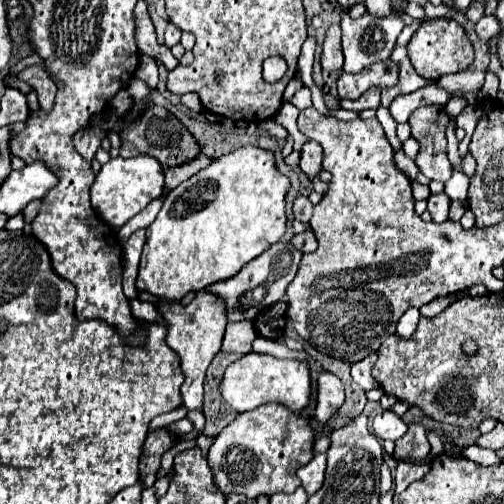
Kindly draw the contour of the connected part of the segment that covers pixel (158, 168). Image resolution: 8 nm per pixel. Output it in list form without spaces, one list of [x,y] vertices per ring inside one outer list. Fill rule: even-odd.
[[[136,155],[130,159],[110,159],[102,165],[96,181],[92,185],[92,207],[94,211],[114,229],[120,229],[126,221],[130,221],[136,213],[140,213],[150,201],[158,199],[164,191],[164,165],[148,155]]]

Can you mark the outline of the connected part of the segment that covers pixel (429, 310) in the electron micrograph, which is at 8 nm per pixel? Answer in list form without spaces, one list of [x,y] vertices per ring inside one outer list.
[[[456,293],[450,295],[450,297],[438,297],[436,301],[430,301],[428,305],[424,305],[420,311],[422,311],[424,317],[436,317],[436,315],[438,315],[440,311],[444,311],[444,307],[448,307],[456,297],[458,297]]]

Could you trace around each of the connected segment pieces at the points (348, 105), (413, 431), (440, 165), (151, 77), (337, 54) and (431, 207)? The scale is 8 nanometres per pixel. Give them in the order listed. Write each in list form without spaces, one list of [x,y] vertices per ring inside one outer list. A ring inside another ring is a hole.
[[[370,87],[360,99],[356,99],[356,101],[342,99],[340,105],[342,105],[342,109],[350,109],[350,111],[364,111],[368,107],[378,107],[380,105],[380,89]]]
[[[410,425],[408,433],[396,441],[394,459],[426,459],[430,453],[430,443],[426,431],[420,425]]]
[[[442,105],[420,107],[412,113],[408,123],[412,135],[420,141],[420,153],[416,157],[418,169],[430,179],[448,181],[452,177],[452,165],[446,155],[446,109]]]
[[[146,55],[140,57],[135,76],[142,79],[151,89],[156,88],[159,76],[158,66],[155,59],[152,57],[146,57]]]
[[[330,25],[326,41],[324,41],[324,49],[322,49],[322,57],[320,57],[320,65],[324,71],[342,71],[342,49],[340,49],[340,25]]]
[[[438,193],[438,195],[430,195],[428,197],[428,211],[432,213],[432,221],[442,223],[448,219],[448,211],[450,211],[450,197],[446,193]]]

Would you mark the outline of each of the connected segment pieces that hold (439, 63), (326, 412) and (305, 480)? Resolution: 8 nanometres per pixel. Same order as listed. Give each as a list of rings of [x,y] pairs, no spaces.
[[[426,19],[420,23],[418,31],[412,35],[406,45],[408,57],[416,69],[416,73],[424,79],[436,79],[446,73],[458,73],[470,67],[474,61],[474,47],[468,39],[468,33],[454,19]]]
[[[322,371],[318,375],[318,399],[316,399],[316,419],[324,425],[332,413],[336,413],[344,403],[344,387],[342,381],[330,373]]]
[[[322,453],[314,455],[314,459],[308,465],[304,465],[304,467],[298,469],[296,475],[300,477],[302,487],[304,487],[304,491],[308,495],[314,495],[322,487],[322,483],[324,483],[324,471],[326,471],[326,455],[322,455]]]

